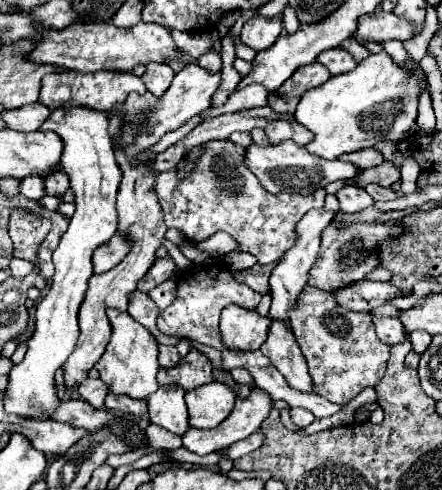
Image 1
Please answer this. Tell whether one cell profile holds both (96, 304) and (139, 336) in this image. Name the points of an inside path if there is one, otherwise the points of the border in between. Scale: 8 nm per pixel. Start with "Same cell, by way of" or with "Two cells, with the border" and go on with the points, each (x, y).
Two cells, with the border (94, 368), (98, 359), (104, 354), (111, 339), (112, 326), (107, 316), (107, 310), (112, 308), (121, 312), (127, 312)

